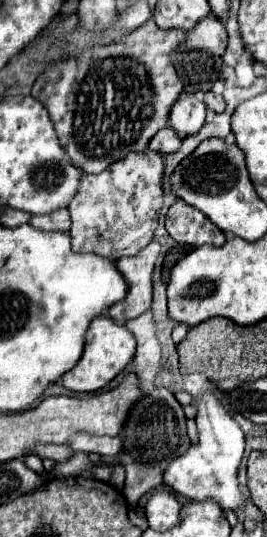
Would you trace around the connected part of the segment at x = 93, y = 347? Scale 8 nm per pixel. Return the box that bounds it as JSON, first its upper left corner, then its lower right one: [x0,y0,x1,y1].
[63,316,135,392]

